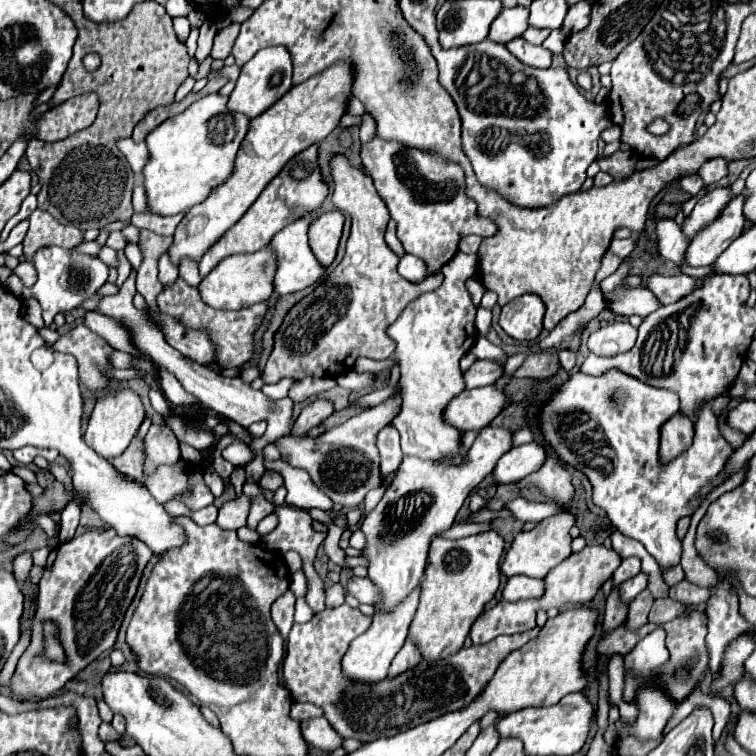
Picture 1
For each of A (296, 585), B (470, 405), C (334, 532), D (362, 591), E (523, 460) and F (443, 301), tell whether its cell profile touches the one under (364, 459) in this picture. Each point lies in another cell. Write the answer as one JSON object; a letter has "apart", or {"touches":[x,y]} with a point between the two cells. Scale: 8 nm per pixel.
{"A":"apart","B":"apart","C":"apart","D":"apart","E":"apart","F":{"touches":[400,409]}}

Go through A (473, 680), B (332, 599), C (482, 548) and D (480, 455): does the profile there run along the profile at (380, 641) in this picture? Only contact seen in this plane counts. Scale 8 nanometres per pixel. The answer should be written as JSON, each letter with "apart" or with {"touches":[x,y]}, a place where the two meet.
{"A":{"touches":[345,654]},"B":"apart","C":{"touches":[415,612]},"D":{"touches":[400,601]}}

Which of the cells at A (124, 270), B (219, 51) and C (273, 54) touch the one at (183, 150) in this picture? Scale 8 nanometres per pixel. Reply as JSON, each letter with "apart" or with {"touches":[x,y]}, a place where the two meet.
{"A":"apart","B":"apart","C":{"touches":[236,111]}}

